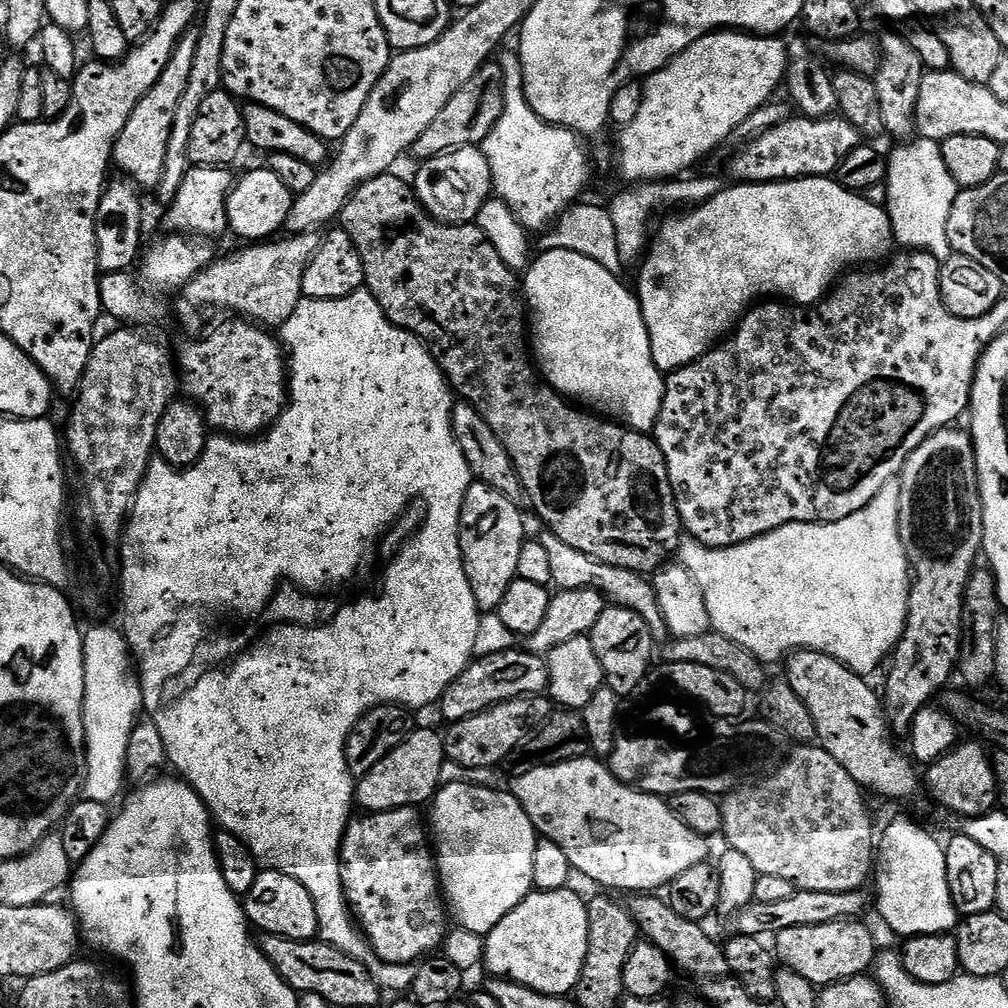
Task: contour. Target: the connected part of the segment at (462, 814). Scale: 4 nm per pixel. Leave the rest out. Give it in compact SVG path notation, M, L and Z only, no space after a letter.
M447 784L430 801L430 836L434 841L442 895L454 916L456 911L459 927L487 937L494 926L498 926L498 922L502 922L502 918L506 918L506 914L510 914L510 910L514 910L514 906L533 891L534 850L538 833L511 791L495 792L492 788L479 788L476 784Z

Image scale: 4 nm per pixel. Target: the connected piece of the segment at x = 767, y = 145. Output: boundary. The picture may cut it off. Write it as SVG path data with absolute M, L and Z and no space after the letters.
M796 114L782 126L774 126L766 134L747 141L732 160L732 172L737 181L749 184L775 184L781 180L804 180L807 176L831 177L842 158L861 143L860 132L842 118L810 120Z

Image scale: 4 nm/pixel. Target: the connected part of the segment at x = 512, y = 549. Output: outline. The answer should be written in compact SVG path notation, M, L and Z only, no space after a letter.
M473 482L466 490L460 515L460 549L466 578L470 578L470 590L474 590L474 602L478 602L481 613L497 611L510 582L517 579L518 554L522 554L522 546L526 539L524 520L520 517L520 511L517 504L510 502L510 498L502 498L498 490L490 490L490 486L485 484Z

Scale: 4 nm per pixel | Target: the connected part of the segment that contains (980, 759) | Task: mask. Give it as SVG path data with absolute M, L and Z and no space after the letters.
M957 743L942 759L927 765L928 792L948 812L957 812L957 817L985 816L997 807L996 779L989 749L980 744Z

